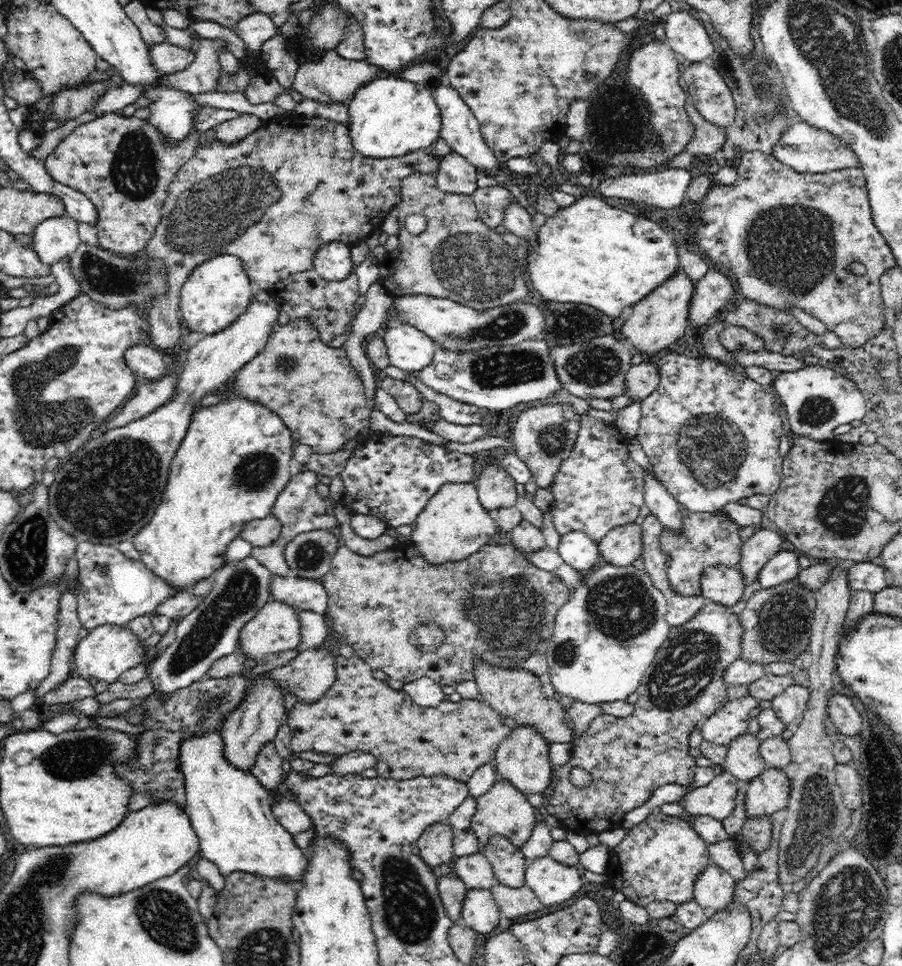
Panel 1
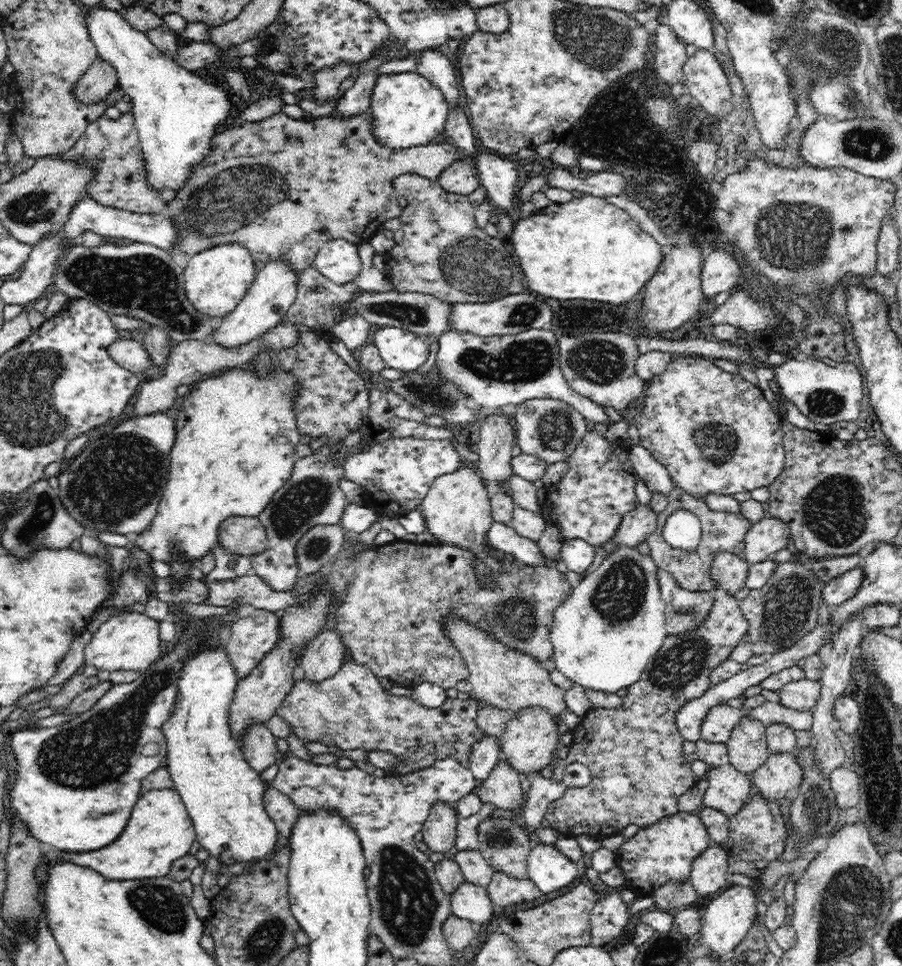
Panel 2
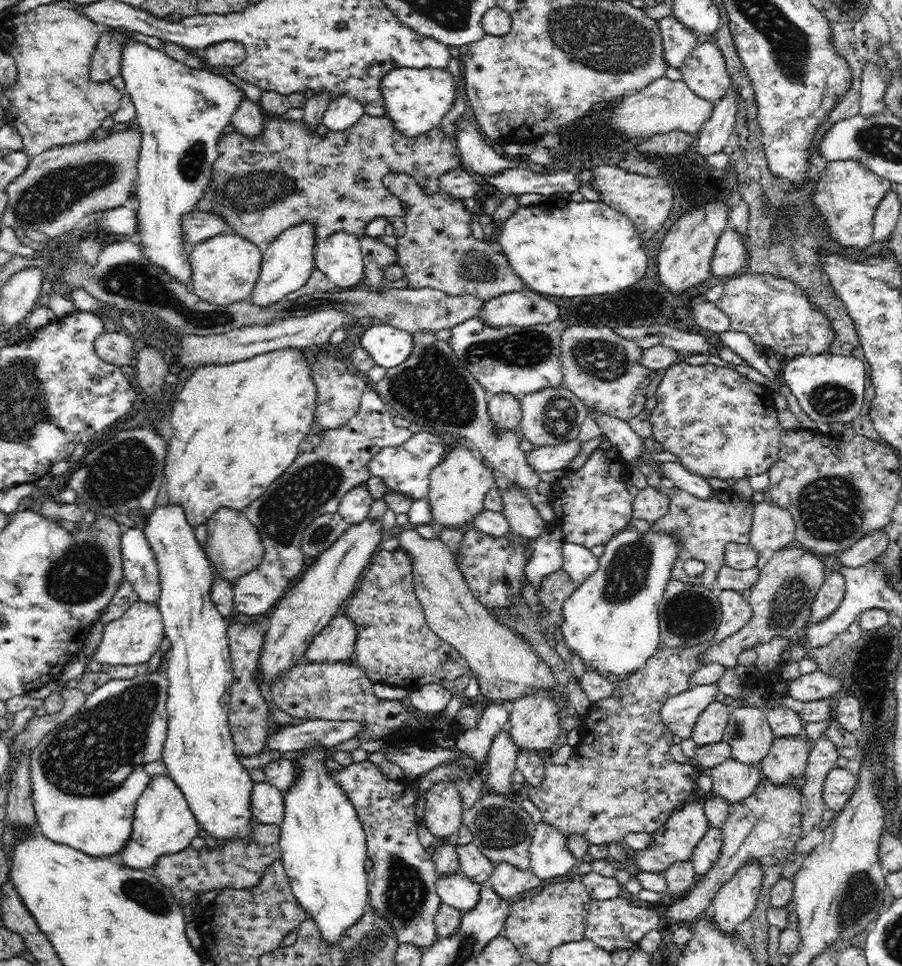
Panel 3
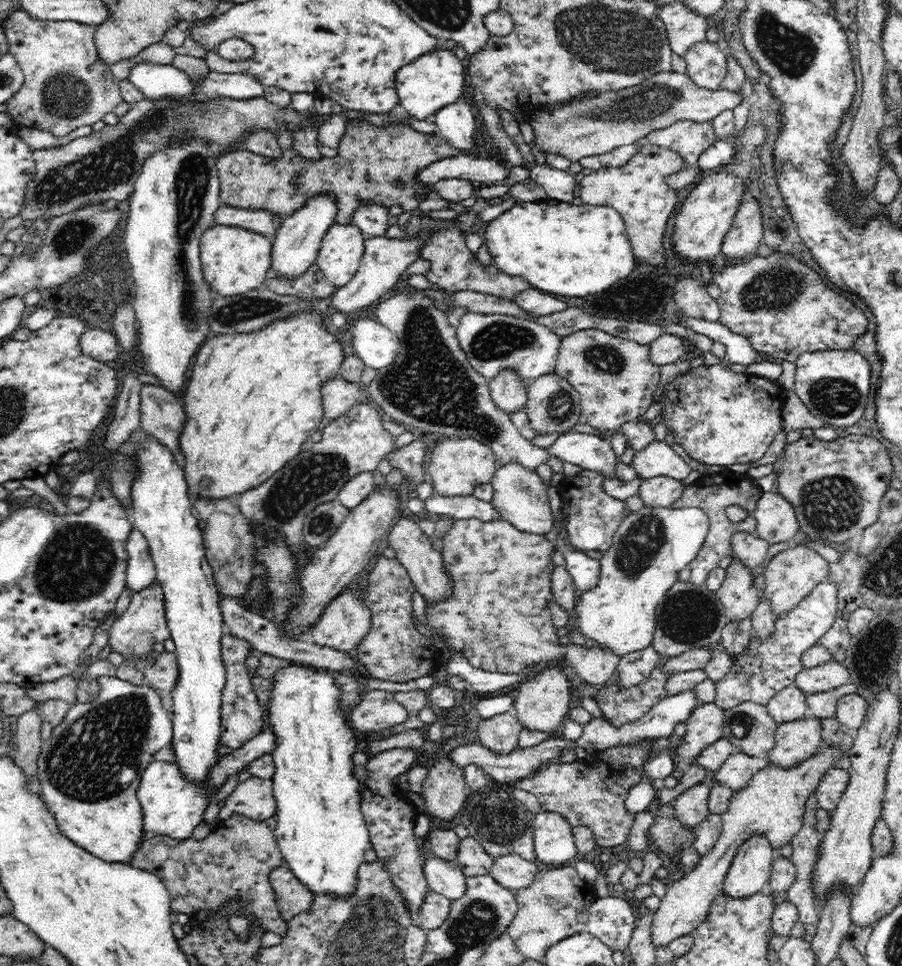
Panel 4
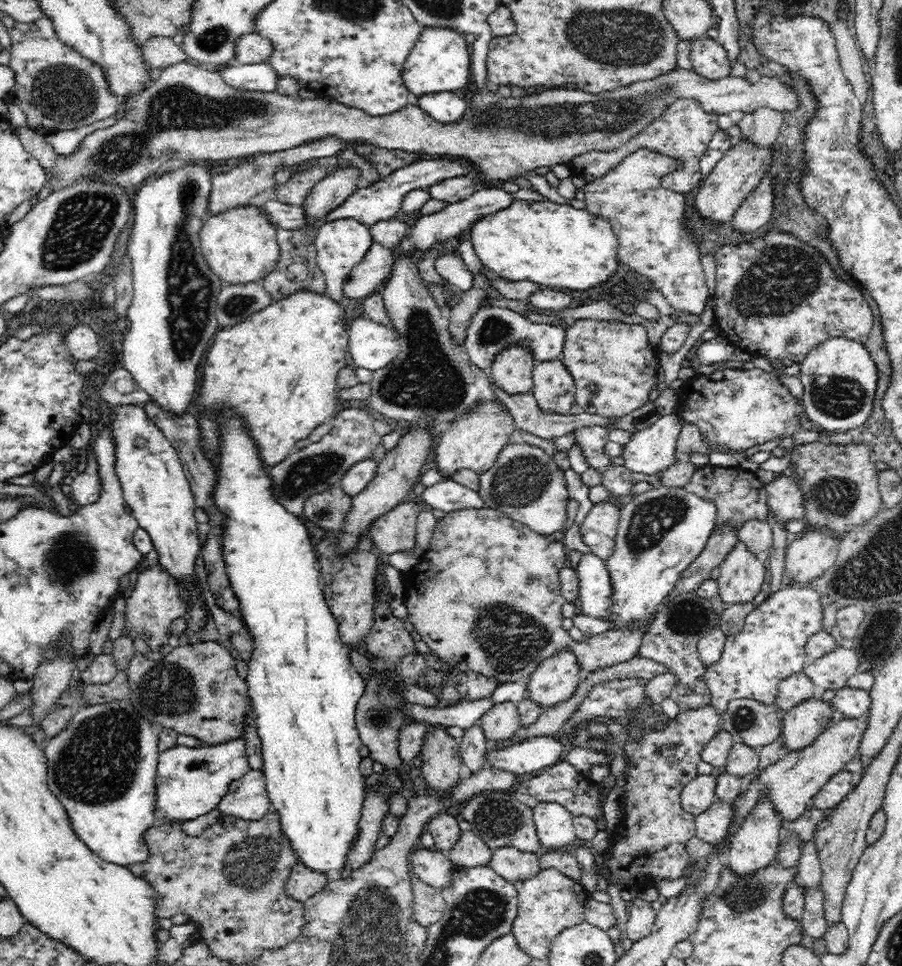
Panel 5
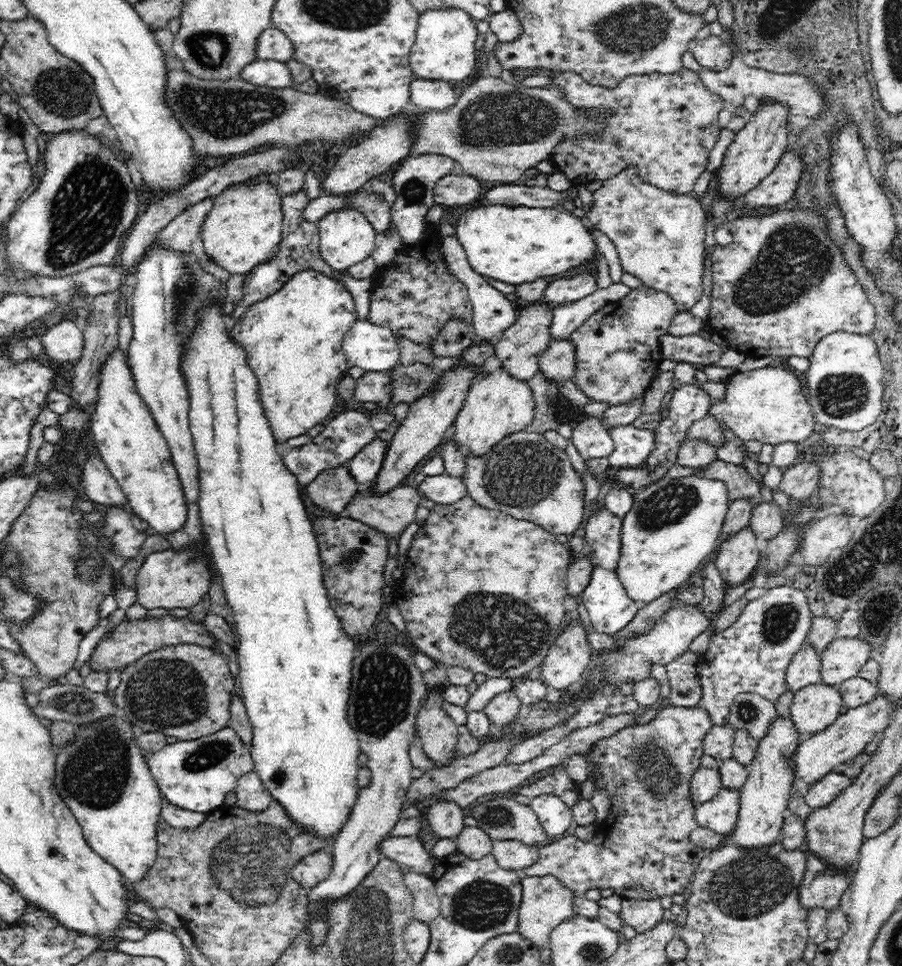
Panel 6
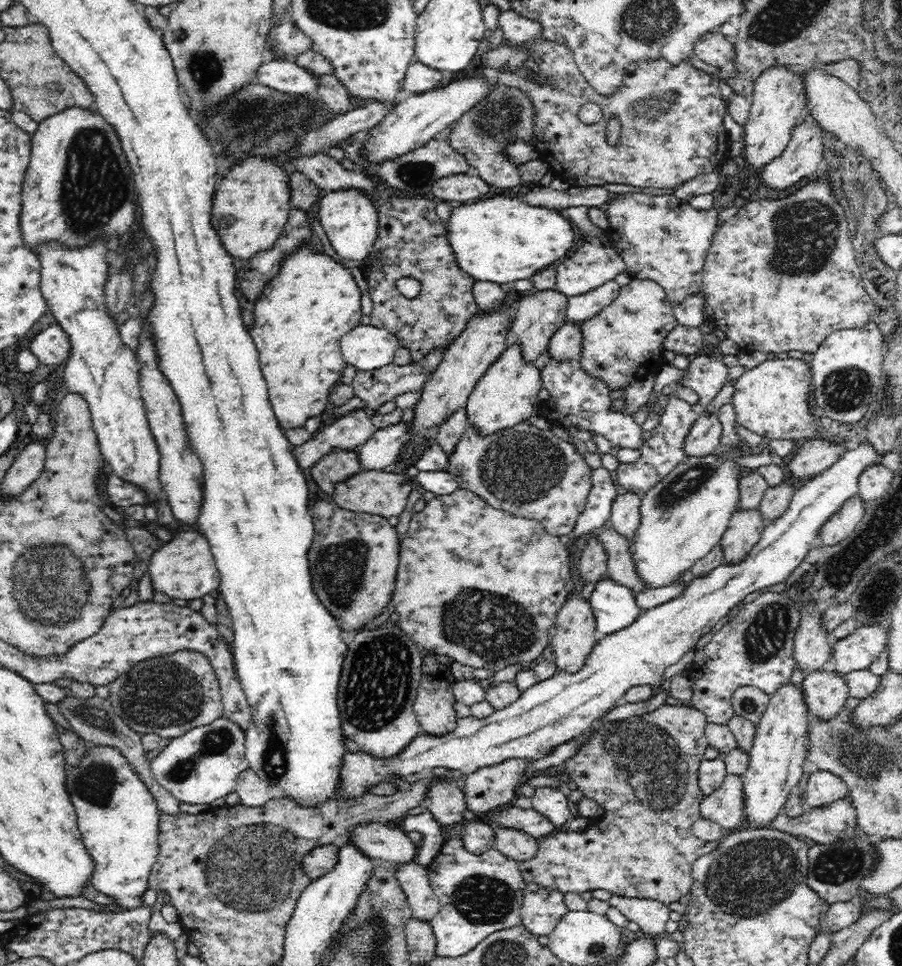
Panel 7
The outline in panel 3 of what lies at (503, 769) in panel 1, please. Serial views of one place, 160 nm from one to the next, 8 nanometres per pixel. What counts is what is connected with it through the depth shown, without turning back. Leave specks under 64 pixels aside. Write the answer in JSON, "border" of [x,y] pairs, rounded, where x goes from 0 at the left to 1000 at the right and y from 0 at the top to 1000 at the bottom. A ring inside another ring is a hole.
{"border":[[[596,714],[570,727],[562,754],[575,776],[598,780],[624,766],[621,733],[609,719],[608,714]]]}

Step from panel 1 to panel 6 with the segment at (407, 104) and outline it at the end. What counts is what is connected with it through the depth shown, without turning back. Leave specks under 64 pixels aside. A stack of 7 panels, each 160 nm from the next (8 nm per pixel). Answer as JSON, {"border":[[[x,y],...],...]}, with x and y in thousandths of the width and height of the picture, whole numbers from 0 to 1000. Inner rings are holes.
{"border":[[[479,8],[465,13],[461,41],[456,48],[453,63],[458,77],[470,83],[512,84],[528,70],[528,52],[533,40],[528,31],[529,24],[512,8]]]}

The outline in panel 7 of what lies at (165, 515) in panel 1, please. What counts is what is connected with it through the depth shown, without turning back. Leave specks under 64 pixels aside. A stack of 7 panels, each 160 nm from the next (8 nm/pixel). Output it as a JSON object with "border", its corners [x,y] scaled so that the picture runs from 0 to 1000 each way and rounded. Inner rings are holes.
{"border":[[[336,253],[333,257],[325,258],[319,265],[315,265],[312,269],[308,284],[298,292],[290,300],[288,308],[282,315],[282,335],[280,339],[275,340],[278,349],[283,352],[285,363],[287,364],[287,378],[290,381],[292,388],[297,399],[298,413],[305,427],[306,434],[309,436],[310,442],[314,445],[322,445],[322,443],[338,442],[339,437],[347,432],[356,432],[357,427],[361,424],[365,419],[364,410],[366,404],[373,400],[378,393],[381,380],[385,378],[385,373],[378,365],[378,350],[385,344],[388,344],[395,336],[399,335],[401,329],[401,319],[399,318],[399,299],[392,291],[392,286],[388,283],[388,278],[381,274],[377,274],[374,270],[361,264],[359,261],[350,260],[346,255]]]}

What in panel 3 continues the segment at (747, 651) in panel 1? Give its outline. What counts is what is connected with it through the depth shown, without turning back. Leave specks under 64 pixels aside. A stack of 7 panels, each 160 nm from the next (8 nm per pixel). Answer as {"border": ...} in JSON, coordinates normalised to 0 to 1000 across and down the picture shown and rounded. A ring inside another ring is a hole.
{"border":[[[877,567],[858,570],[856,577],[843,590],[840,602],[833,609],[829,625],[834,628],[833,642],[813,658],[788,670],[777,682],[777,687],[796,685],[803,690],[814,693],[817,689],[818,679],[828,672],[836,672],[839,667],[854,665],[857,660],[878,663],[882,656],[892,650],[897,642],[898,624],[916,596],[917,583],[909,575],[892,567]]]}

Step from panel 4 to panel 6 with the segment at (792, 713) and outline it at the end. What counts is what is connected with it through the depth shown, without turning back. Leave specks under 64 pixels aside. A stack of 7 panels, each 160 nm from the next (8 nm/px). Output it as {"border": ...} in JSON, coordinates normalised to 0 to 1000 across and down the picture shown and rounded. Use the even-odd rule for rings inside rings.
{"border":[[[894,665],[874,689],[871,696],[873,714],[877,714],[881,718],[894,709],[910,707],[909,692],[911,692],[911,686],[909,683],[910,676],[907,676],[900,667]]]}

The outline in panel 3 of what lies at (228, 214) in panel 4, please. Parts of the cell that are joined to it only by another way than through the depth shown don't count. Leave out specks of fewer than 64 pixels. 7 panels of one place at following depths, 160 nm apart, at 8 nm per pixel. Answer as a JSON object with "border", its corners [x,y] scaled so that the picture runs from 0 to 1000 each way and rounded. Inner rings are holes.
{"border":[[[211,219],[204,224],[202,233],[203,247],[212,257],[236,244],[257,240],[251,229],[239,220]]]}

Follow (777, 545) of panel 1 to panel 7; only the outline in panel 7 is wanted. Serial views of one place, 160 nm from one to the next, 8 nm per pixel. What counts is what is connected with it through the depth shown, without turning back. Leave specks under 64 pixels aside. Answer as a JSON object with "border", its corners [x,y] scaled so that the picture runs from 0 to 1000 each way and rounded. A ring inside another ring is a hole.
{"border":[[[912,450],[891,455],[875,477],[874,484],[882,497],[896,497],[896,493],[905,493],[907,489],[922,482],[938,468],[938,458],[932,460],[914,457]]]}

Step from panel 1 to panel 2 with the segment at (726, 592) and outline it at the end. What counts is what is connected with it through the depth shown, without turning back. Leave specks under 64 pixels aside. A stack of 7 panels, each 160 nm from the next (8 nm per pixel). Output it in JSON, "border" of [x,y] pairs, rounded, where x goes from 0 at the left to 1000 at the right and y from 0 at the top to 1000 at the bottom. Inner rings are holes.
{"border":[[[798,571],[788,584],[788,599],[793,607],[806,611],[812,617],[825,609],[830,583],[823,576],[810,571]]]}

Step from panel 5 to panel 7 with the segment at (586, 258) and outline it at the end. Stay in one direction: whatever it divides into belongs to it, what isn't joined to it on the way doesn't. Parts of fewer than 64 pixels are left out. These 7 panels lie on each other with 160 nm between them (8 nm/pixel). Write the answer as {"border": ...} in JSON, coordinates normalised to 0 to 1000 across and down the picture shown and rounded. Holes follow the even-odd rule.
{"border":[[[558,202],[503,212],[501,224],[494,231],[494,245],[510,281],[520,284],[527,291],[545,292],[554,296],[567,295],[572,290],[589,290],[596,280],[609,277],[610,273],[621,271],[633,263],[639,251],[634,232],[621,220],[596,212],[585,212],[572,204]]]}

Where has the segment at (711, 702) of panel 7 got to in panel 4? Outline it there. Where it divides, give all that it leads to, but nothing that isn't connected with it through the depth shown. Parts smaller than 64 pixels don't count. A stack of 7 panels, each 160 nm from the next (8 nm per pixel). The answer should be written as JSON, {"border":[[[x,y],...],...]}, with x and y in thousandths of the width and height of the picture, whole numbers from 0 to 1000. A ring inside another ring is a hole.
{"border":[[[915,601],[904,607],[896,617],[882,625],[882,629],[871,634],[874,635],[871,640],[867,642],[858,640],[860,646],[858,658],[854,658],[849,665],[833,659],[831,671],[823,679],[814,681],[814,689],[809,692],[807,699],[803,699],[800,704],[792,707],[795,717],[792,729],[803,735],[825,727],[836,727],[849,732],[866,713],[881,707],[882,699],[890,694],[888,683],[891,675],[904,669],[922,650],[927,631],[929,631],[929,618],[924,605]]]}

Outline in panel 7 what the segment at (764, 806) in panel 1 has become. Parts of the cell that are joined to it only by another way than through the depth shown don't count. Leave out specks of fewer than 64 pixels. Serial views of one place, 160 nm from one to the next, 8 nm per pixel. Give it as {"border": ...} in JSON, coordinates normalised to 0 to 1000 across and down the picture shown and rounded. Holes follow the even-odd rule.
{"border":[[[906,695],[891,699],[891,726],[900,741],[922,745],[936,733],[942,718],[936,700],[925,696]]]}

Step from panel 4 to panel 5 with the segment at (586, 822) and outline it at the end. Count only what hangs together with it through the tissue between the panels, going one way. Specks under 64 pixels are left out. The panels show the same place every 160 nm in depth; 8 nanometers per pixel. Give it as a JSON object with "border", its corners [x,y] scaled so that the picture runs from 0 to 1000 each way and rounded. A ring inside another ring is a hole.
{"border":[[[623,789],[608,794],[600,803],[592,803],[592,805],[575,810],[571,818],[592,824],[596,830],[618,830],[631,839],[635,846],[647,844],[661,850],[669,843],[663,815],[663,812],[654,808],[652,803],[643,801],[630,789]]]}

